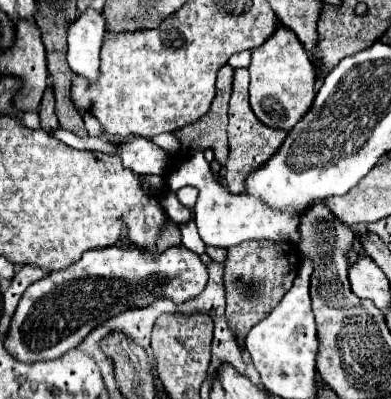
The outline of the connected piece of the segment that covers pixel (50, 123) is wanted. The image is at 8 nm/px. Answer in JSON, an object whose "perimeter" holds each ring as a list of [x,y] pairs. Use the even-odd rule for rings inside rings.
{"perimeter":[[[53,89],[45,91],[45,97],[41,101],[39,107],[39,119],[41,119],[41,129],[47,133],[53,133],[55,129],[59,129],[57,117],[55,117],[55,97],[53,97]]]}

